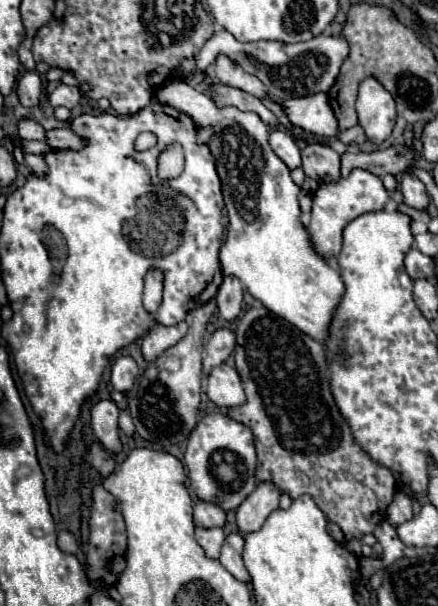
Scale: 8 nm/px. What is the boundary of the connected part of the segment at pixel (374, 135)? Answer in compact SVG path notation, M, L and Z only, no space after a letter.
M368 77L360 83L356 111L370 141L382 143L390 137L396 123L396 101L376 77Z

